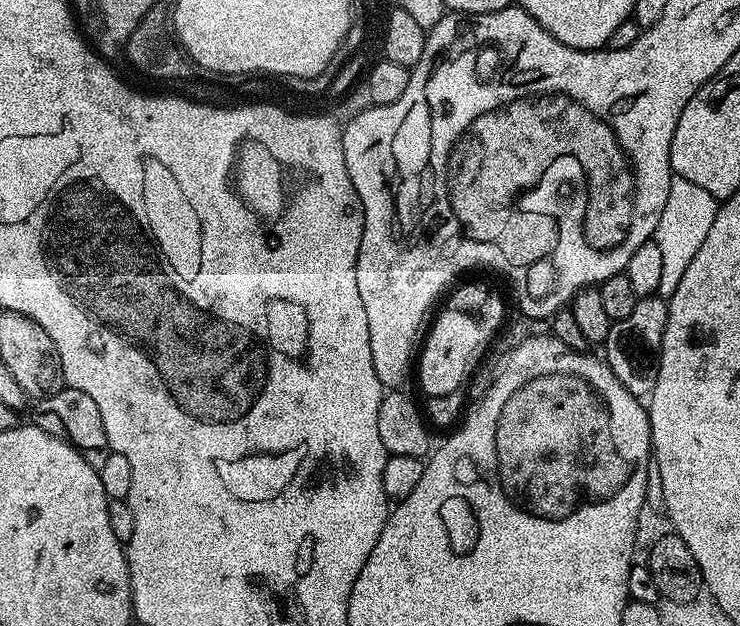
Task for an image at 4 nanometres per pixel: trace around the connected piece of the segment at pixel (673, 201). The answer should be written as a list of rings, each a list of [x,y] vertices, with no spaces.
[[[673,175],[670,182],[670,194],[666,194],[666,210],[662,210],[662,218],[658,218],[654,237],[658,250],[662,253],[662,282],[659,295],[667,298],[678,290],[678,282],[682,282],[682,274],[686,274],[686,266],[698,254],[706,234],[710,234],[710,226],[714,226],[714,218],[718,202],[702,186],[694,186],[694,182],[686,182],[686,178]]]

